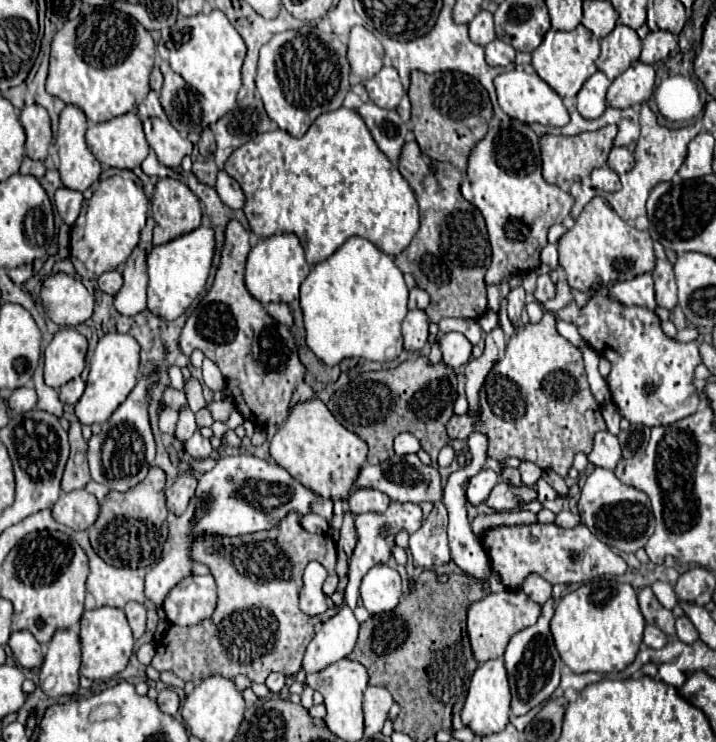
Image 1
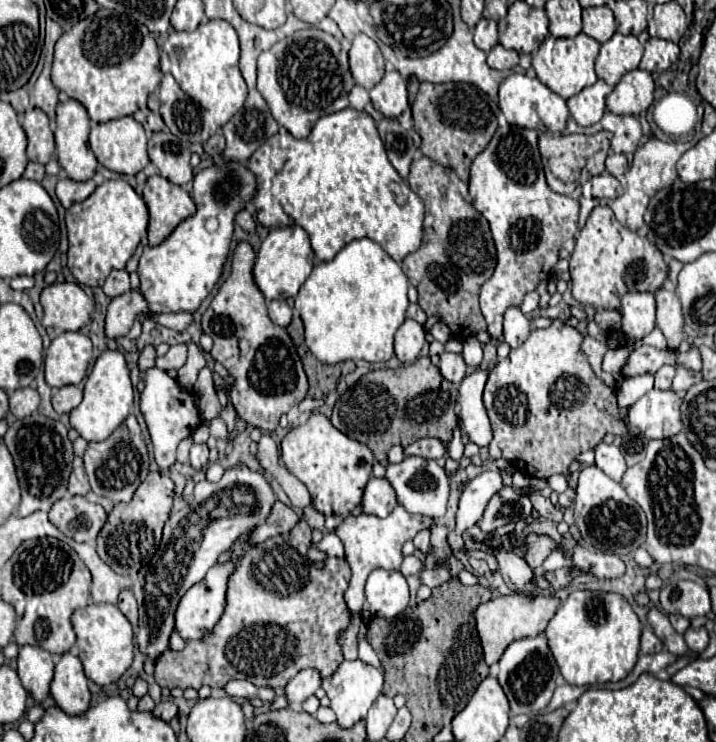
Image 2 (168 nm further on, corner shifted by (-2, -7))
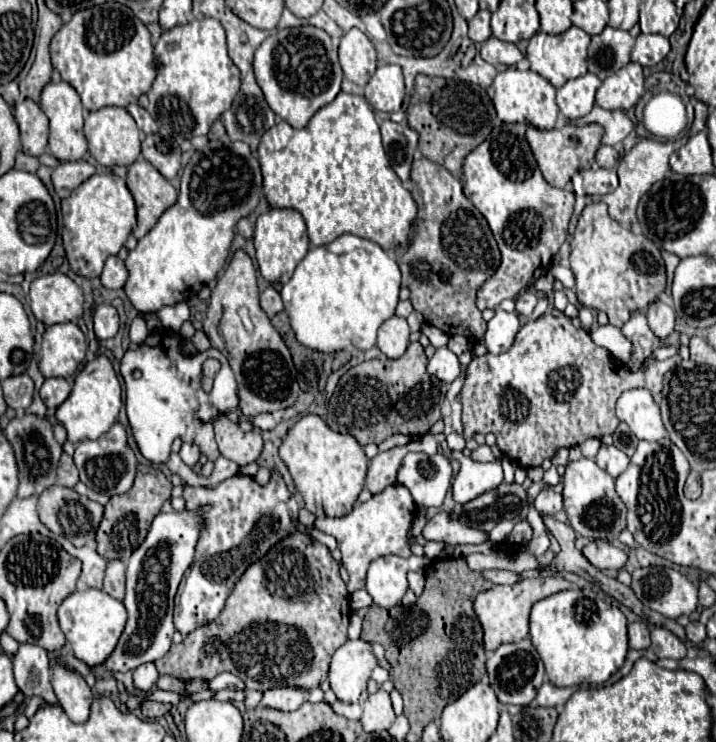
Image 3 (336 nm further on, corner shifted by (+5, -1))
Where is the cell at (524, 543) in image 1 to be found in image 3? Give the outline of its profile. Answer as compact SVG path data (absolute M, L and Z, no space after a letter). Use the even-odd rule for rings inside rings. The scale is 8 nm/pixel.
M592 541L582 549L582 553L600 571L606 571L606 569L618 571L628 561L628 553L624 549L614 547L608 541Z

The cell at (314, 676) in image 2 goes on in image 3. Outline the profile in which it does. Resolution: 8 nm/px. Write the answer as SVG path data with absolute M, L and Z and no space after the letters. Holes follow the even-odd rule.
M276 687L268 689L262 693L262 707L278 709L278 711L294 711L304 703L304 691L302 689L286 689L286 687Z

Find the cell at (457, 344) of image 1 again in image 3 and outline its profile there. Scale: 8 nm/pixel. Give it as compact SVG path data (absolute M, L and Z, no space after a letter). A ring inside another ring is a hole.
M448 347L436 349L436 353L428 361L428 373L444 383L452 383L460 375L460 371L462 367L458 363L458 357Z

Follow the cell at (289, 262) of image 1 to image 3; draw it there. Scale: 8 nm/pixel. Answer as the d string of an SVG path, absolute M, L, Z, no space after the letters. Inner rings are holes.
M268 209L256 219L254 247L262 277L274 285L284 285L286 281L290 281L290 273L294 273L298 261L302 261L310 247L302 215L296 209Z

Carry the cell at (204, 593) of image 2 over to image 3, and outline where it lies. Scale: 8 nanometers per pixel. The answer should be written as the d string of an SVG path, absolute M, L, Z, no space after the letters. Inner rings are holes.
M270 471L270 481L266 485L256 483L256 479L248 475L234 475L214 489L186 487L184 501L188 511L200 513L204 519L194 561L174 605L174 625L182 635L188 635L220 615L234 583L246 567L262 559L276 543L296 531L300 505L298 497L288 491L284 479L276 471Z

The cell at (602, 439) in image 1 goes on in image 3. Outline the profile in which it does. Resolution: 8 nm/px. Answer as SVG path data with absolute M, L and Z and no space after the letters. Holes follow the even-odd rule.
M602 445L600 451L598 451L598 455L596 455L596 461L598 461L598 465L600 465L602 469L606 469L612 477L622 475L622 473L626 471L628 463L630 463L630 459L626 457L626 453L622 453L620 449L616 449L614 445L610 445L610 447Z

